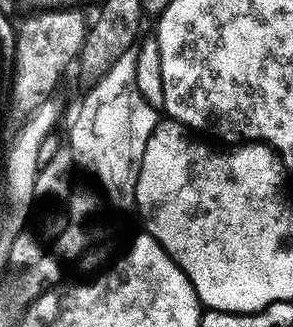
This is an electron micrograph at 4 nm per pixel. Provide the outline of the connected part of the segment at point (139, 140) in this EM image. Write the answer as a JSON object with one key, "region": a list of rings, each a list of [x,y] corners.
{"region":[[[128,50],[111,63],[97,78],[96,84],[88,91],[88,96],[80,103],[76,111],[76,120],[66,135],[67,146],[71,148],[78,168],[85,176],[92,171],[100,175],[100,183],[104,183],[104,191],[108,191],[108,199],[112,203],[120,203],[124,213],[124,203],[128,199],[136,201],[138,173],[142,169],[142,153],[146,153],[146,141],[150,141],[150,133],[154,133],[158,122],[158,111],[148,104],[146,96],[140,92],[136,84],[136,51]]]}

